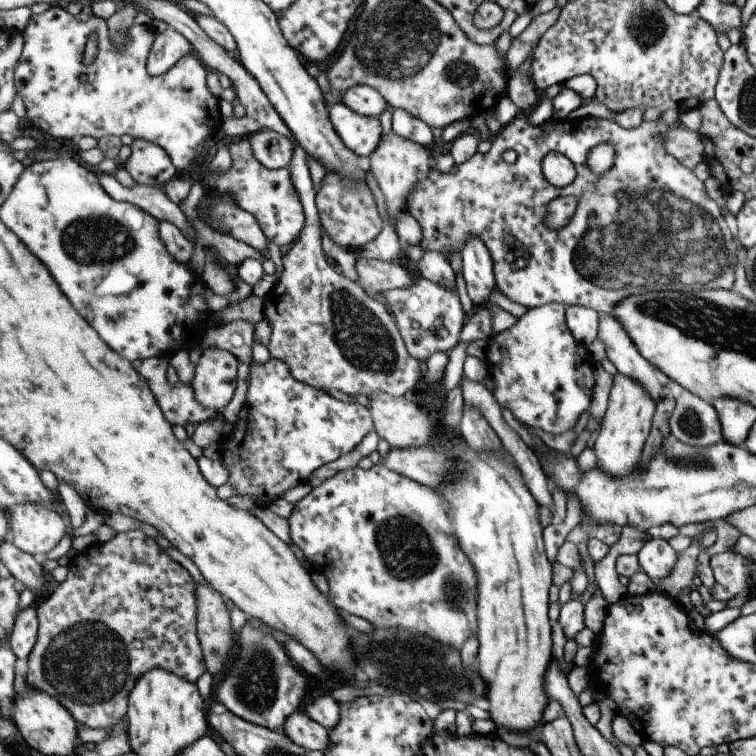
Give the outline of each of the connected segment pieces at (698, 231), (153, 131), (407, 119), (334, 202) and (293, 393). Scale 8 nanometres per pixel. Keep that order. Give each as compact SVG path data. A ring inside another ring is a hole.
M583 117L582 119L565 119L564 121L547 120L537 126L527 124L525 118L517 118L513 124L508 124L495 137L491 143L491 148L486 153L478 152L463 164L456 164L449 172L440 172L437 169L431 169L428 178L412 192L412 198L408 202L408 212L420 224L422 229L421 248L427 251L437 251L443 253L447 258L449 254L453 254L456 250L463 251L466 244L473 237L477 237L490 250L494 271L496 274L497 288L505 296L508 296L516 303L525 305L528 309L534 309L546 304L563 303L567 307L571 305L583 305L590 309L595 309L602 315L611 314L613 307L620 303L623 299L627 299L631 295L640 295L649 291L661 290L686 290L686 289L725 289L730 290L732 287L737 267L735 265L735 238L731 236L731 232L727 229L724 217L721 215L718 204L711 200L705 192L702 181L688 168L683 167L678 160L664 148L664 132L669 126L664 125L660 120L643 121L635 128L623 129L619 127L613 120L600 117ZM605 143L609 143L614 150L613 160L609 172L605 174L597 174L591 170L588 165L589 153L596 147ZM513 149L517 158L514 163L508 165L503 161L503 154L507 150ZM550 152L558 152L564 154L574 162L577 169L577 178L573 182L573 186L559 188L553 186L544 175L542 164L544 158ZM569 195L579 198L578 207L573 218L560 229L550 227L547 222L548 206L556 198L566 197Z
M51 6L44 13L32 15L22 33L24 52L15 66L16 88L26 106L25 116L40 132L67 140L77 140L81 136L99 140L105 136L118 138L128 134L133 139L142 138L160 146L176 168L189 170L197 156L205 153L205 140L215 130L223 128L219 99L208 87L209 68L196 53L185 55L171 70L157 77L148 71L148 58L158 33L155 24L134 24L125 43L126 49L119 51L112 44L110 28L104 18L92 16L81 21L64 10L64 6ZM91 34L97 36L98 54L87 66L83 54Z
M405 109L392 111L392 128L398 135L414 140L429 149L432 149L432 144L435 142L432 125Z
M327 173L323 186L316 194L316 203L322 226L329 238L352 251L377 238L383 228L384 218L381 216L372 188L366 180L353 181L335 173Z
M272 355L264 364L251 364L249 375L245 404L237 421L231 424L232 429L221 448L221 460L229 469L228 483L235 487L235 495L253 497L259 507L266 508L273 504L287 490L307 483L317 468L353 452L363 438L376 428L371 410L355 402L341 402L325 389L298 381L289 364Z

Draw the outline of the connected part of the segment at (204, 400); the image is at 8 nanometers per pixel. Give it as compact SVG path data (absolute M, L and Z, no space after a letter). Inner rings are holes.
M217 346L204 348L192 382L196 399L204 407L221 412L231 402L237 390L239 363L229 350Z

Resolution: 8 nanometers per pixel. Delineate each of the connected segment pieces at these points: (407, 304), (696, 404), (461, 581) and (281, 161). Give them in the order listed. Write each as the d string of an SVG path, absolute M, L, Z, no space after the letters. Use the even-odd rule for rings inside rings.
M421 276L407 288L385 291L384 298L396 317L407 352L420 361L429 360L433 354L441 351L449 352L459 344L467 317L456 291L445 289Z
M685 389L674 399L668 428L673 438L692 447L708 447L722 440L715 409Z
M379 462L370 469L363 470L360 467L341 471L325 480L318 487L301 499L296 504L293 514L287 519L290 538L313 567L323 572L329 584L329 597L333 604L349 614L364 618L377 628L395 628L408 630L433 640L442 642L447 646L462 651L466 640L477 637L479 632L478 596L480 595L480 581L477 569L472 560L461 548L460 540L454 531L453 508L451 503L433 487L422 485L420 482L391 470L387 465Z
M263 129L249 136L254 155L270 169L289 168L294 157L294 142L277 131Z

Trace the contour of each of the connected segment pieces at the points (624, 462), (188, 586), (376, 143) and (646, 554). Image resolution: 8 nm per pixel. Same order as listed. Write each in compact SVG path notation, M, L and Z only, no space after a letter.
M620 372L611 377L607 410L594 448L597 467L601 467L611 476L625 476L632 474L635 458L639 458L641 448L644 448L643 442L647 442L647 436L651 434L649 428L652 428L651 418L654 418L653 410L656 410L656 406L644 385L631 377L621 375Z
M141 530L116 533L112 539L104 543L91 543L83 552L76 553L71 558L67 568L67 578L37 607L40 634L35 650L28 656L28 671L25 682L32 689L46 692L56 698L71 711L71 714L81 726L92 729L113 729L120 721L125 720L128 716L129 697L133 689L137 686L139 679L153 669L167 669L169 672L175 673L192 683L197 682L208 671L204 648L198 632L198 584L182 564L179 564L164 548L157 544L155 538L143 534Z
M343 101L331 106L331 115L339 136L361 158L369 158L379 148L384 136L379 117L355 112Z
M654 536L651 540L643 543L643 546L636 552L636 557L643 571L656 585L661 578L665 578L673 570L677 553L669 542Z

